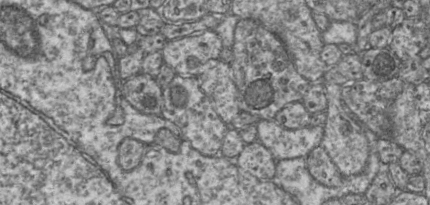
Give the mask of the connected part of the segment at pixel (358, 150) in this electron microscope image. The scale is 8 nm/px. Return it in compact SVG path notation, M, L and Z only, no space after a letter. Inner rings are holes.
M323 80L327 98L327 118L323 125L323 138L320 146L327 152L343 177L361 173L369 156L369 143L363 130L343 110L342 86Z

